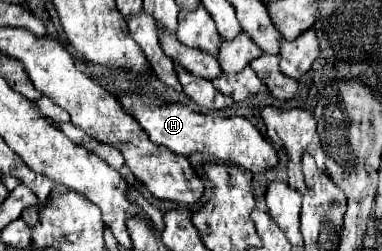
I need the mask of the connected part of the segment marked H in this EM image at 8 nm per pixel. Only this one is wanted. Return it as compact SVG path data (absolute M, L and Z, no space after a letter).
M121 93L121 105L133 109L135 119L145 129L155 145L163 145L177 155L189 157L191 153L209 153L221 163L243 167L251 173L263 173L277 165L279 157L271 143L265 141L261 131L245 117L219 117L195 113L187 105L163 105L155 95L125 95Z

